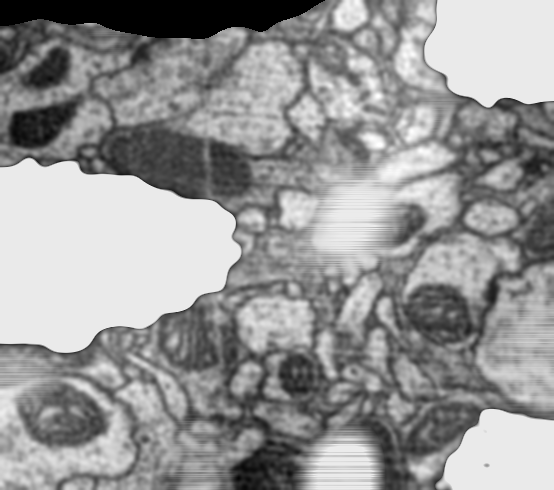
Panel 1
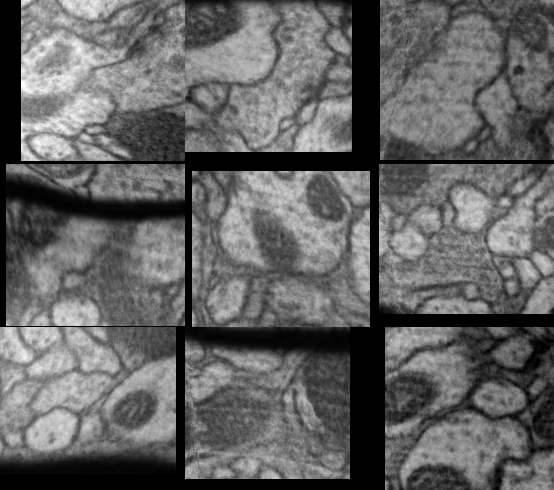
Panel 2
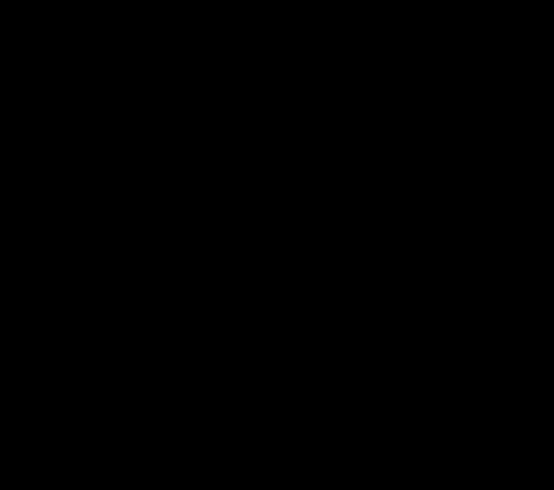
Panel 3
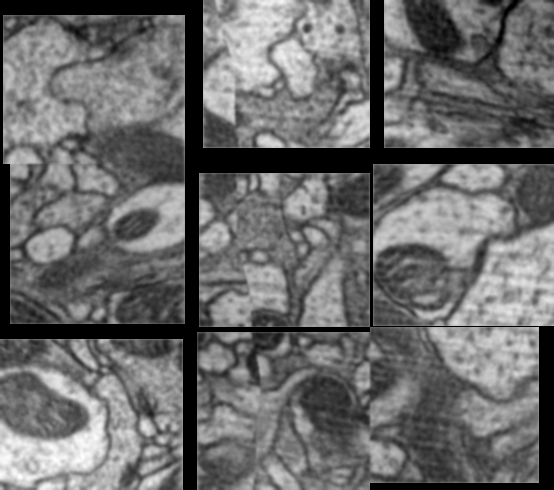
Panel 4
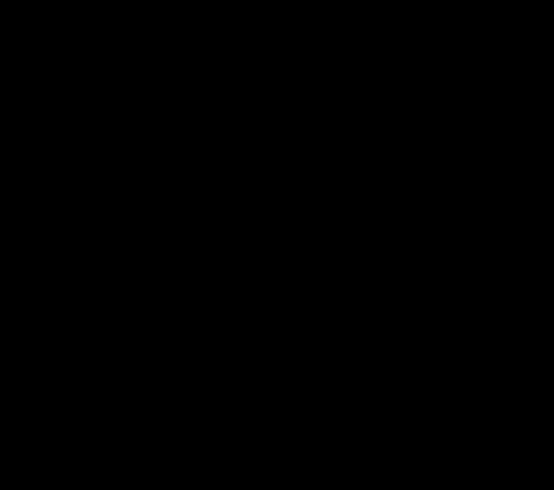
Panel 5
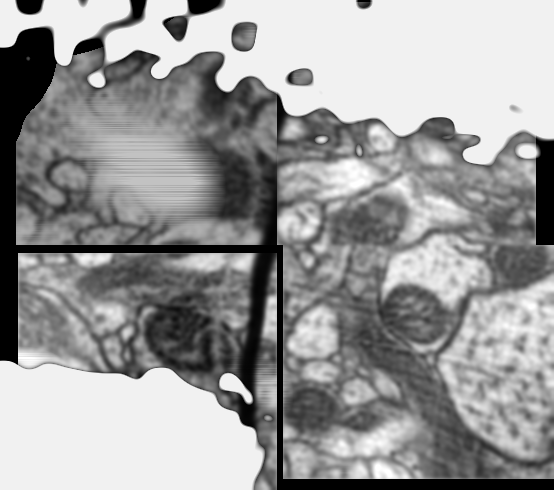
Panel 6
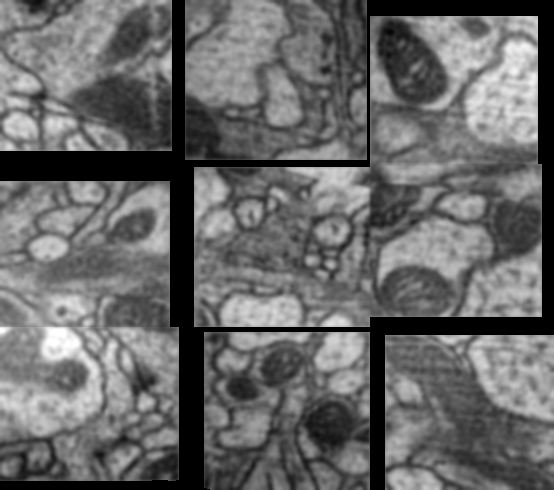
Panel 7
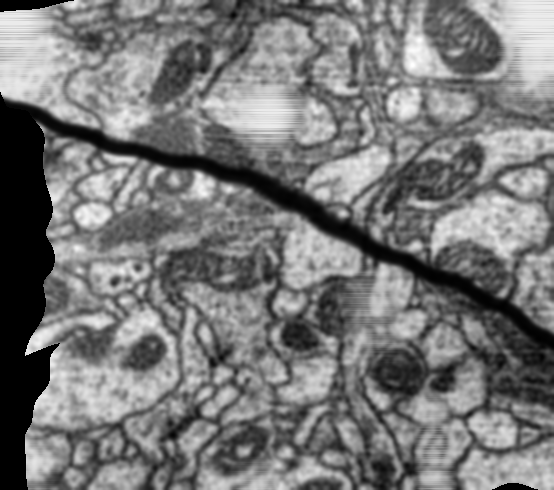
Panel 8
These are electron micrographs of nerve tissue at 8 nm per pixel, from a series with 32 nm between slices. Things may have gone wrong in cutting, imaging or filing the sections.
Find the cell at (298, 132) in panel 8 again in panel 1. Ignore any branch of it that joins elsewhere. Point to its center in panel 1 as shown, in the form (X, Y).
(306, 117)

